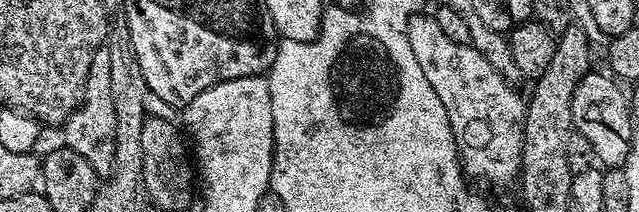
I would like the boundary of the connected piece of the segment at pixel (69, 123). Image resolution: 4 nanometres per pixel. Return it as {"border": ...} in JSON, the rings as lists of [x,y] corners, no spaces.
{"border":[[[107,48],[99,49],[89,63],[89,79],[85,83],[83,101],[67,116],[61,126],[62,144],[77,151],[93,167],[99,179],[110,176],[114,167],[114,103],[110,91],[110,65]]]}

